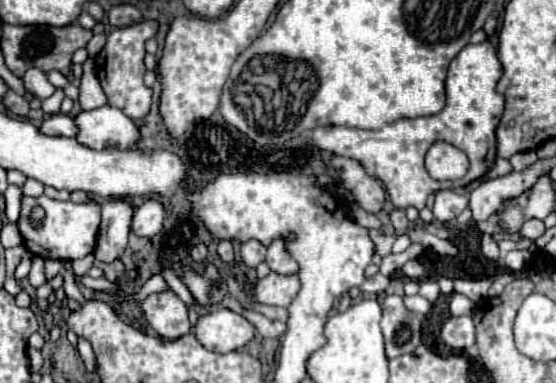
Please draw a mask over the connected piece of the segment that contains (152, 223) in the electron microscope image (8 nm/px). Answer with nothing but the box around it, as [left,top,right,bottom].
[132,198,164,236]

